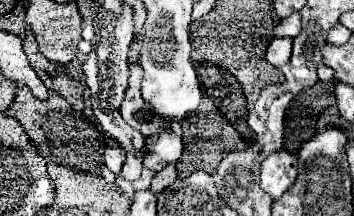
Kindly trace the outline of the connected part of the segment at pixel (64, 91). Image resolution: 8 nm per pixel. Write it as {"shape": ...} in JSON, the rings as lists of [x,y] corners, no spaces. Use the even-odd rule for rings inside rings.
{"shape":[[[30,29],[24,33],[22,41],[22,51],[25,51],[26,55],[28,55],[31,67],[38,74],[44,85],[48,87],[48,91],[52,91],[56,95],[62,95],[72,107],[84,107],[83,94],[86,90],[86,85],[79,85],[80,81],[66,81],[66,75],[70,75],[70,79],[72,79],[74,75],[80,73],[82,61],[66,63],[66,65],[72,65],[72,69],[66,69],[59,63],[56,63],[54,67],[54,62],[47,60],[38,51],[34,33]]]}

